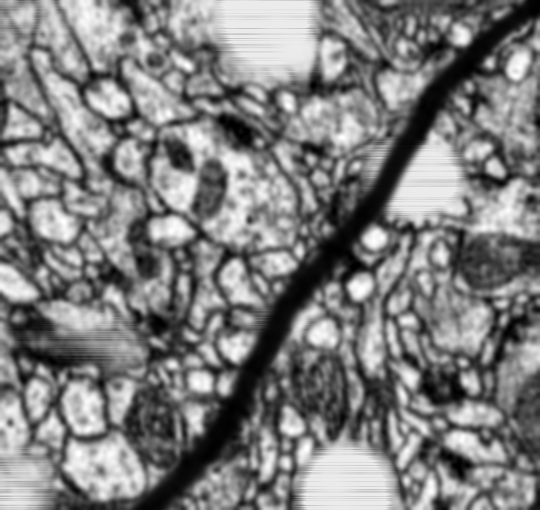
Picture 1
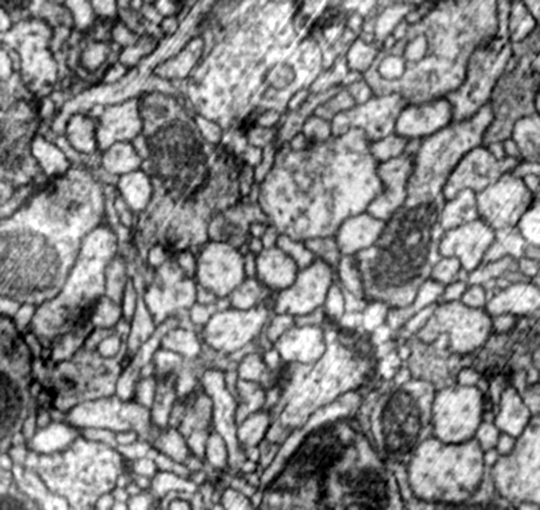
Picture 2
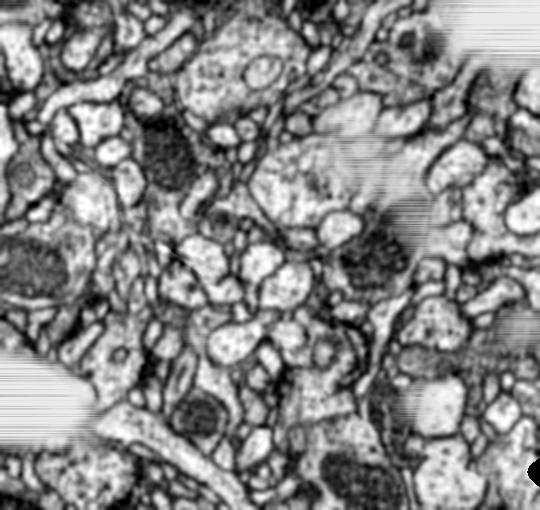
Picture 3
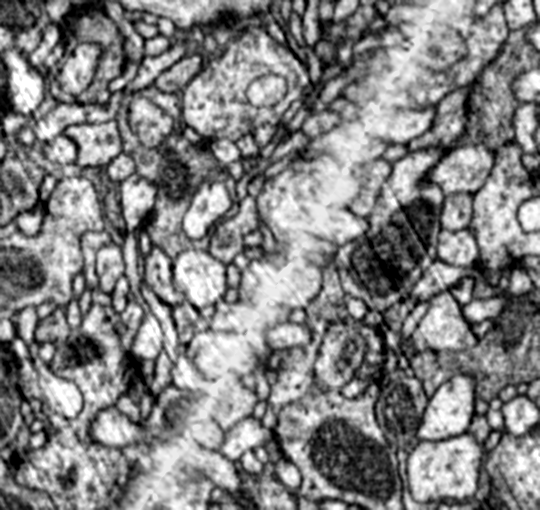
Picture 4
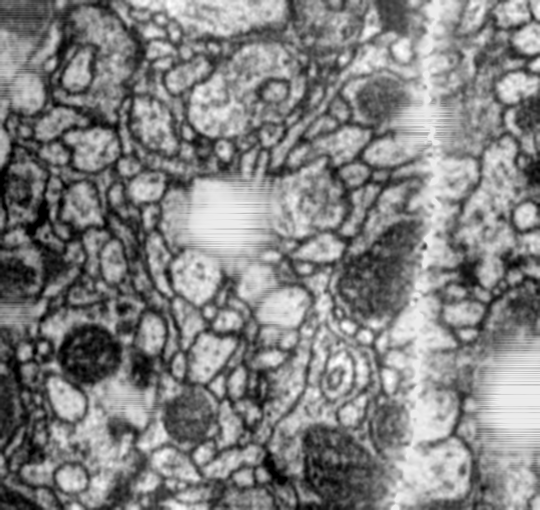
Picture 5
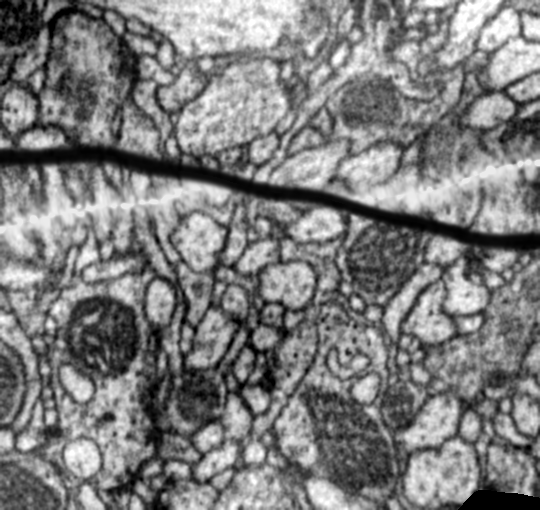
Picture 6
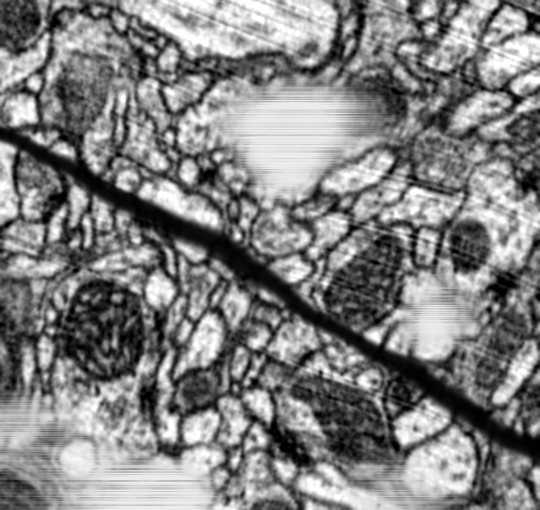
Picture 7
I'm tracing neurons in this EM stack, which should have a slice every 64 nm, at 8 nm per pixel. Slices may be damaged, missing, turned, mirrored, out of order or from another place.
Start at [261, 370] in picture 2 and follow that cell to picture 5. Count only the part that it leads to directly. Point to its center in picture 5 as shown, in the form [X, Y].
[237, 387]

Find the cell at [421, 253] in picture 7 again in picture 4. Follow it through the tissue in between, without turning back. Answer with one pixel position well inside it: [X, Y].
[458, 209]

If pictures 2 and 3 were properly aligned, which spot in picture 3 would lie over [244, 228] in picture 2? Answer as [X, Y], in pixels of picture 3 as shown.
[234, 221]

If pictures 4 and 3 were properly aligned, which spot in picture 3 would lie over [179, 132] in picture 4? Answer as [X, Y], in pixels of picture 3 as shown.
[174, 116]

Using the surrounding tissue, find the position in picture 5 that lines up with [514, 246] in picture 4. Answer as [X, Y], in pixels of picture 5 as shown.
[509, 247]

